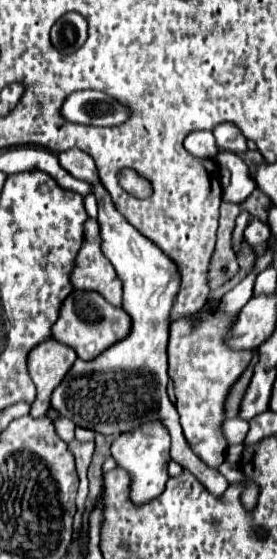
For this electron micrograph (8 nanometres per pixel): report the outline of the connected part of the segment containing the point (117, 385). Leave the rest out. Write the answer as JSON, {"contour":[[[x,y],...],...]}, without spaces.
{"contour":[[[69,149],[59,153],[59,163],[75,179],[89,181],[93,185],[93,195],[99,199],[99,233],[101,233],[101,251],[115,267],[119,281],[123,283],[123,309],[133,319],[133,329],[123,343],[115,343],[93,361],[77,359],[71,371],[65,375],[61,385],[53,391],[51,405],[63,417],[71,419],[77,427],[91,429],[101,435],[119,435],[127,433],[143,423],[161,419],[171,436],[170,455],[173,461],[187,465],[187,469],[207,487],[215,497],[223,497],[227,489],[227,479],[217,471],[201,463],[187,447],[183,431],[179,427],[179,415],[175,405],[167,395],[167,341],[169,341],[169,315],[173,301],[181,287],[181,275],[177,265],[167,257],[151,239],[139,235],[139,231],[117,211],[111,201],[111,195],[99,183],[95,161],[79,149]]]}

